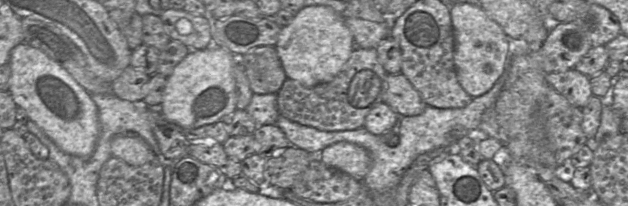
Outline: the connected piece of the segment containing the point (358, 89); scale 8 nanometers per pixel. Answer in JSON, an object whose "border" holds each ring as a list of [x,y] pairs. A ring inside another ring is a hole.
{"border":[[[355,48],[339,73],[329,82],[316,86],[306,87],[290,78],[286,78],[277,93],[279,114],[290,121],[301,125],[314,127],[321,131],[355,130],[364,127],[365,117],[376,105],[384,102],[387,90],[387,76],[383,66],[378,60],[376,49]]]}

